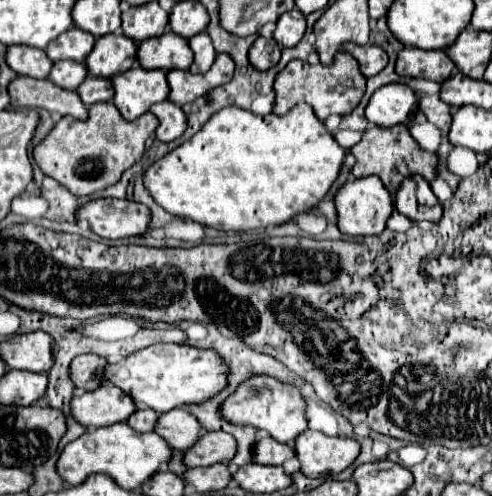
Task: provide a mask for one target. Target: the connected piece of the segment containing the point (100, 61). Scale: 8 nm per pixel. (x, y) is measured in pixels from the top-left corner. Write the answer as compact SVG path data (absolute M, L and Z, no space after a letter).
M110 33L96 41L92 53L86 59L86 67L92 75L112 79L118 73L128 71L138 55L138 45L122 35L122 33Z

